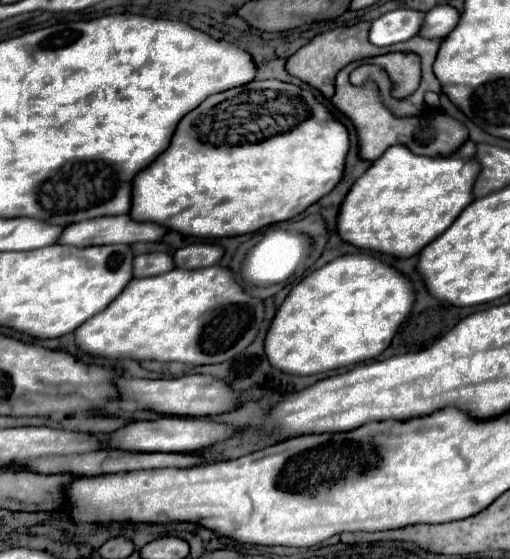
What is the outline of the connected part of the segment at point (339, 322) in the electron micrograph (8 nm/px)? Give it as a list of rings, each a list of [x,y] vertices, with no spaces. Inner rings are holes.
[[[347,254],[305,276],[275,312],[263,342],[273,368],[309,376],[377,358],[415,302],[413,284],[369,254]]]

